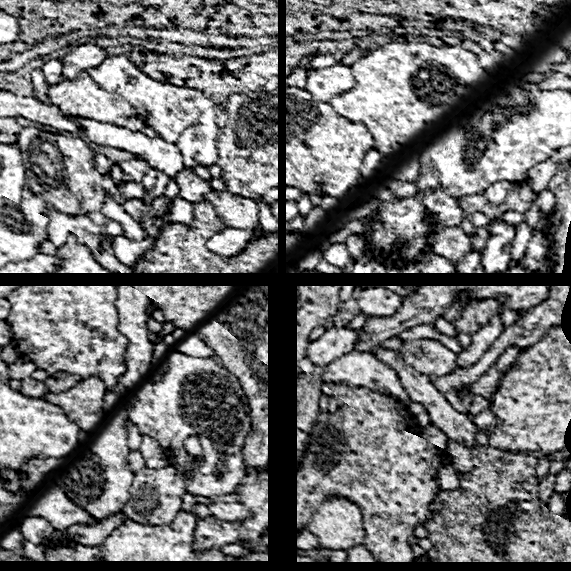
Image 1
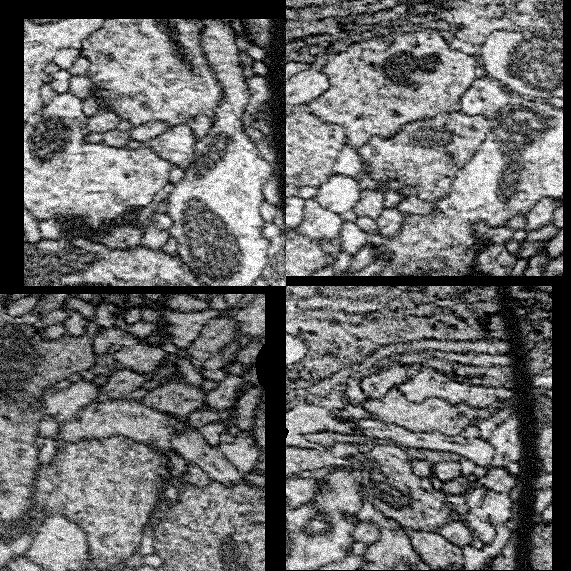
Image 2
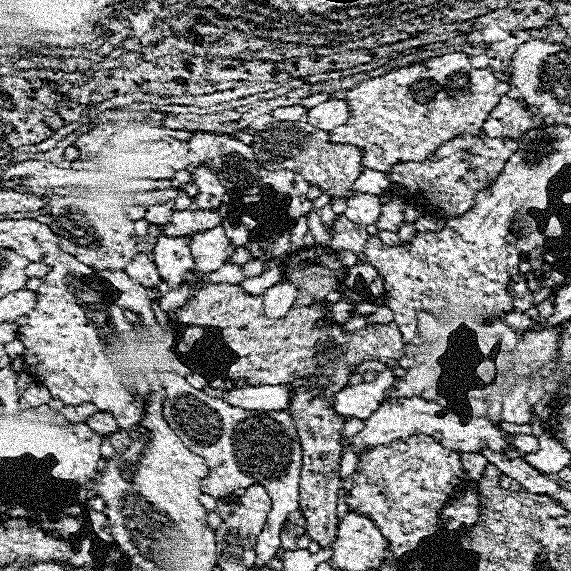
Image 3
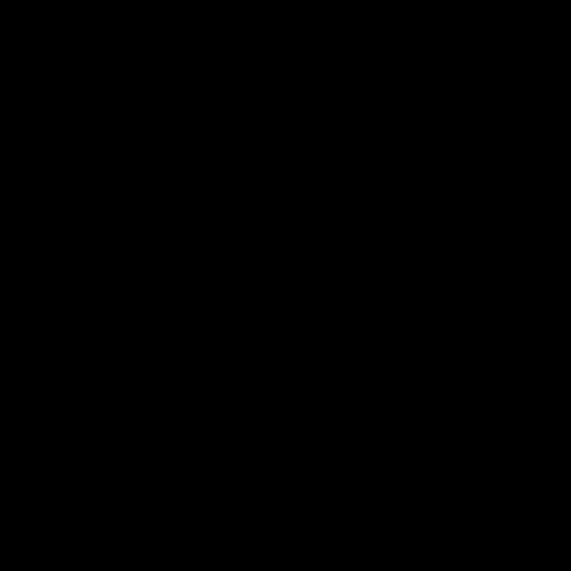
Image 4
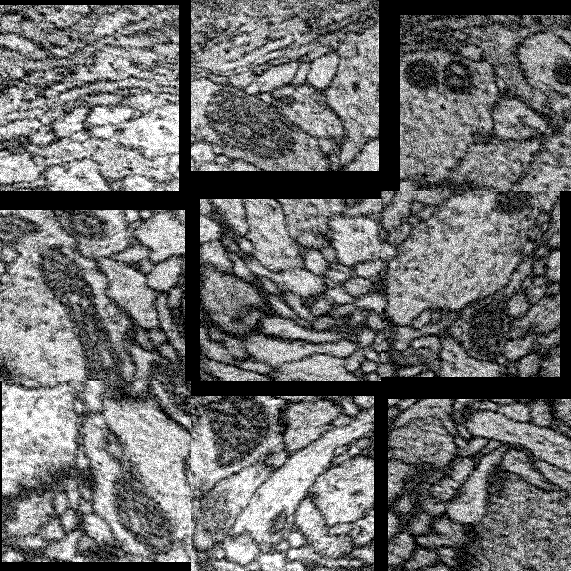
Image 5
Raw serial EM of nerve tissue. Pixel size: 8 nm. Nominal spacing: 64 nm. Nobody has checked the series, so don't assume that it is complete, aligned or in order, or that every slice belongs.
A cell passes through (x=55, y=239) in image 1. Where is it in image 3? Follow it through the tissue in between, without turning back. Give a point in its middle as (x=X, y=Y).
(x=38, y=269)

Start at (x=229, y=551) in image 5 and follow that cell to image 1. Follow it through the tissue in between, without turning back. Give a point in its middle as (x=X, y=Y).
(x=182, y=397)

